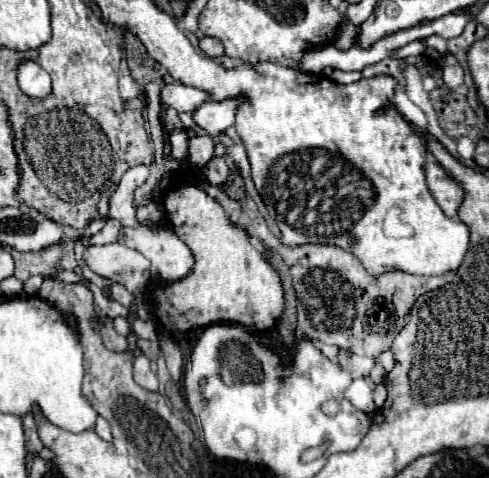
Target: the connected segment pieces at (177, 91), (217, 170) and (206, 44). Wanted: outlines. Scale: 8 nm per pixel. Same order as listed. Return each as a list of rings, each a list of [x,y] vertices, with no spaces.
[[[165,84],[165,88],[161,90],[161,102],[165,102],[167,106],[173,106],[177,112],[193,112],[199,104],[207,102],[209,94],[185,86],[185,84]]]
[[[213,156],[207,166],[203,168],[203,174],[205,178],[213,184],[213,186],[219,186],[219,184],[225,184],[227,178],[229,178],[229,168],[225,164],[225,158],[219,158],[219,156]]]
[[[205,36],[205,38],[199,42],[199,48],[201,48],[207,56],[211,56],[211,58],[219,58],[219,56],[225,54],[223,44],[221,44],[217,38],[209,38],[209,36]]]

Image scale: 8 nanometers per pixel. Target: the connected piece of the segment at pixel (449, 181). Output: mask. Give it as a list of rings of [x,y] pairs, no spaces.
[[[431,156],[425,162],[425,176],[427,176],[427,186],[429,186],[435,202],[439,204],[439,208],[449,218],[455,218],[459,212],[459,206],[465,198],[463,186],[455,178],[451,178],[451,174],[447,170],[443,170],[443,166]]]

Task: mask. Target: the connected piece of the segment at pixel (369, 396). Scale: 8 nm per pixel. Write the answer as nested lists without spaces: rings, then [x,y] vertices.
[[[363,378],[353,380],[353,384],[345,392],[345,398],[349,398],[349,402],[353,402],[353,406],[357,406],[359,410],[363,410],[365,414],[373,414],[373,410],[375,410],[375,404],[373,404],[373,388]]]

